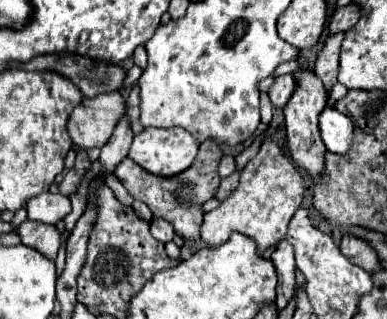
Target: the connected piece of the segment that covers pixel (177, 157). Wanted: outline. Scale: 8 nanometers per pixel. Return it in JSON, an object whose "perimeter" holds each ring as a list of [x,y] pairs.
{"perimeter":[[[144,128],[144,132],[134,136],[128,158],[132,158],[138,166],[142,166],[150,174],[170,178],[190,168],[196,154],[198,154],[198,144],[194,142],[192,134],[186,132],[184,128]]]}

